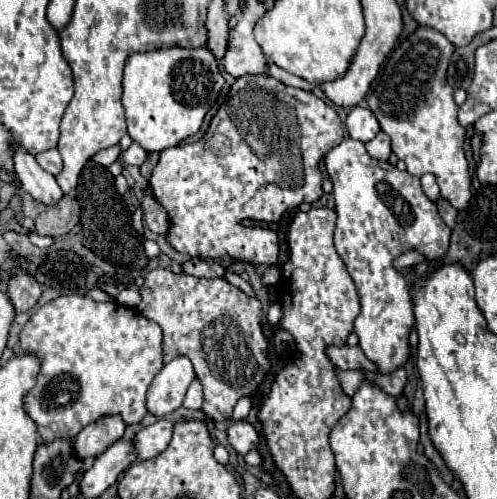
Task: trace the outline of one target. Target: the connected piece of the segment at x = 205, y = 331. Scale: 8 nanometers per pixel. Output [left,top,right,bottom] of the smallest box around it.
[138,268,272,422]

